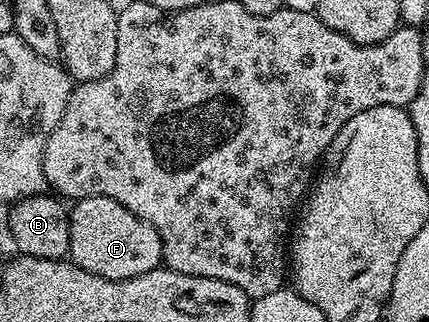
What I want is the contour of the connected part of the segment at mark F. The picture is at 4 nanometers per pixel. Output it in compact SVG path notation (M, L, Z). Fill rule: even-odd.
M107 196L78 198L69 210L68 261L107 280L143 276L162 265L159 232L147 220L135 216L119 200Z

